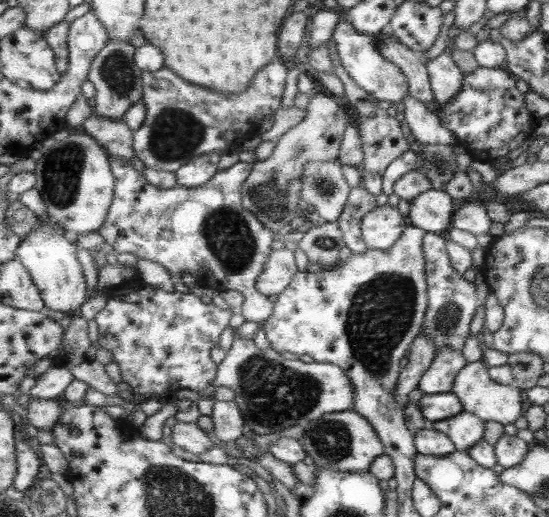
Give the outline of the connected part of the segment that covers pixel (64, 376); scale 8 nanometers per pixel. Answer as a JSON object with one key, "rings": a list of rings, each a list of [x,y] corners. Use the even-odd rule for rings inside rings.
{"rings":[[[55,363],[41,375],[37,375],[36,385],[30,390],[30,397],[47,399],[63,399],[67,388],[75,382],[76,376],[69,368]]]}

